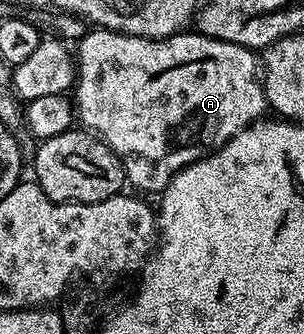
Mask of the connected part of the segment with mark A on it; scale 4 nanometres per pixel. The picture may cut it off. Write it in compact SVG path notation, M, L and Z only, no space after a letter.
M92 28L85 33L84 37L79 39L78 45L74 50L74 61L76 63L76 80L74 83L74 114L78 119L79 125L83 129L94 132L97 138L101 138L103 142L108 145L119 157L120 163L124 166L124 173L127 181L132 182L140 190L156 190L155 192L162 192L170 184L172 177L177 174L182 168L186 168L190 164L194 164L199 158L204 158L208 154L213 154L215 150L220 150L224 147L228 141L234 137L238 132L242 132L246 127L252 125L253 122L259 122L265 117L264 110L269 109L268 97L264 94L264 83L262 81L262 70L258 65L258 58L253 51L249 50L246 46L239 46L238 44L230 44L229 42L223 42L217 38L207 38L205 34L199 32L181 32L170 36L169 38L139 38L138 36L130 36L129 34L120 34L117 30L102 30L99 28Z

